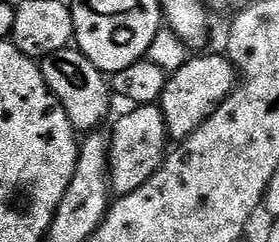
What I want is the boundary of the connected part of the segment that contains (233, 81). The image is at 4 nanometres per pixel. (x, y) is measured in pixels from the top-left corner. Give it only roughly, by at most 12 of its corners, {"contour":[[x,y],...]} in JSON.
{"contour":[[224,54],[190,57],[160,100],[170,139],[190,138],[231,97]]}

